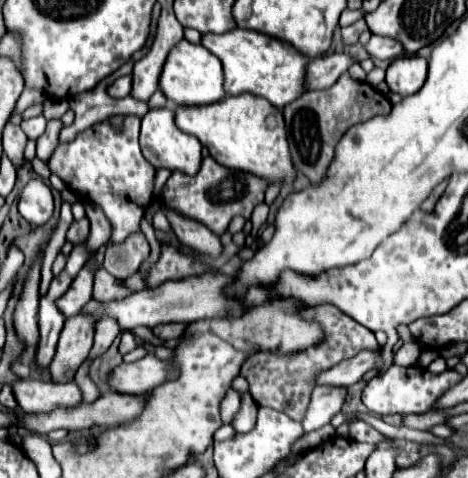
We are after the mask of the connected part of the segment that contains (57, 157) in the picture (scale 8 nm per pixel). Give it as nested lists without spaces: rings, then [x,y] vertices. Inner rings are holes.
[[[125,116],[121,126],[111,124],[109,120],[93,124],[85,132],[77,134],[77,140],[69,144],[59,144],[49,160],[49,168],[57,174],[69,190],[73,190],[81,200],[99,206],[111,224],[111,238],[97,250],[93,258],[93,268],[83,266],[65,296],[57,300],[57,306],[65,312],[65,316],[75,316],[83,310],[83,306],[91,300],[93,276],[95,270],[103,266],[105,250],[111,244],[121,244],[127,236],[141,232],[141,220],[145,218],[145,210],[153,202],[153,184],[155,184],[155,168],[141,156],[139,150],[139,116]]]

